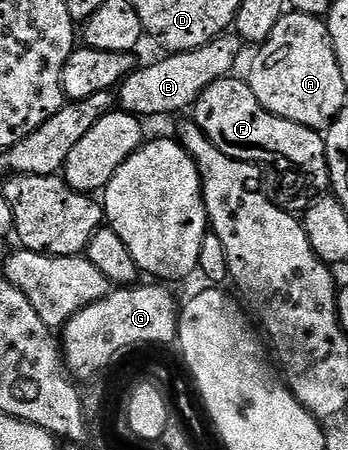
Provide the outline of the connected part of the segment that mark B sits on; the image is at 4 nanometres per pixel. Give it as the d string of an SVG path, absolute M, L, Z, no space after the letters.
M223 34L196 50L163 55L163 60L147 68L135 67L134 71L118 85L116 104L123 112L131 112L139 118L166 116L169 112L182 112L197 104L200 94L212 86L212 82L225 80L231 75L244 44L237 35Z

